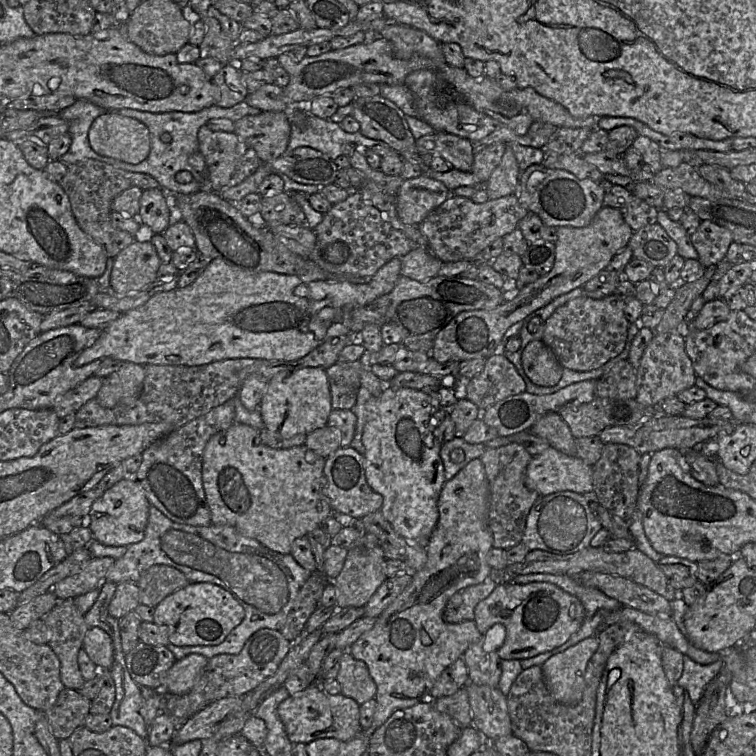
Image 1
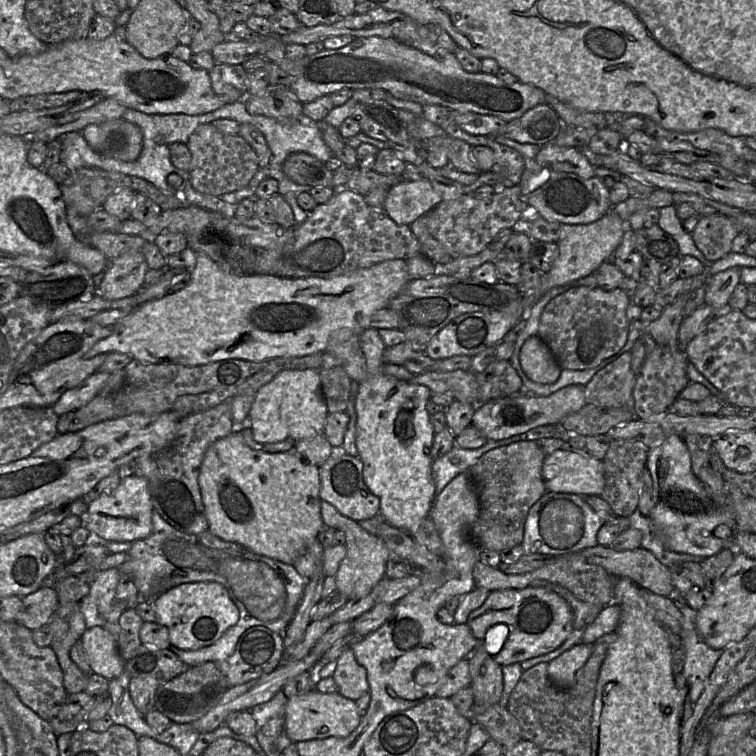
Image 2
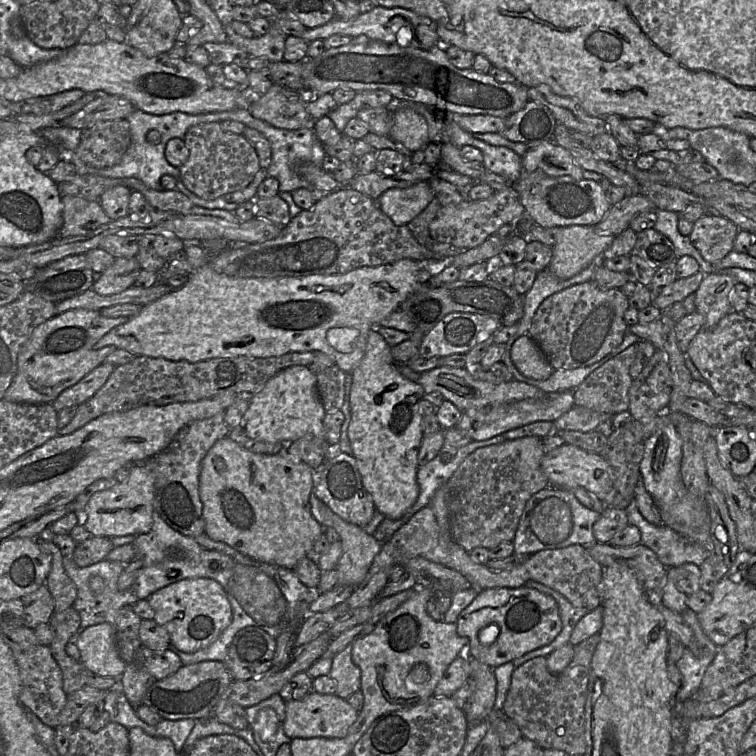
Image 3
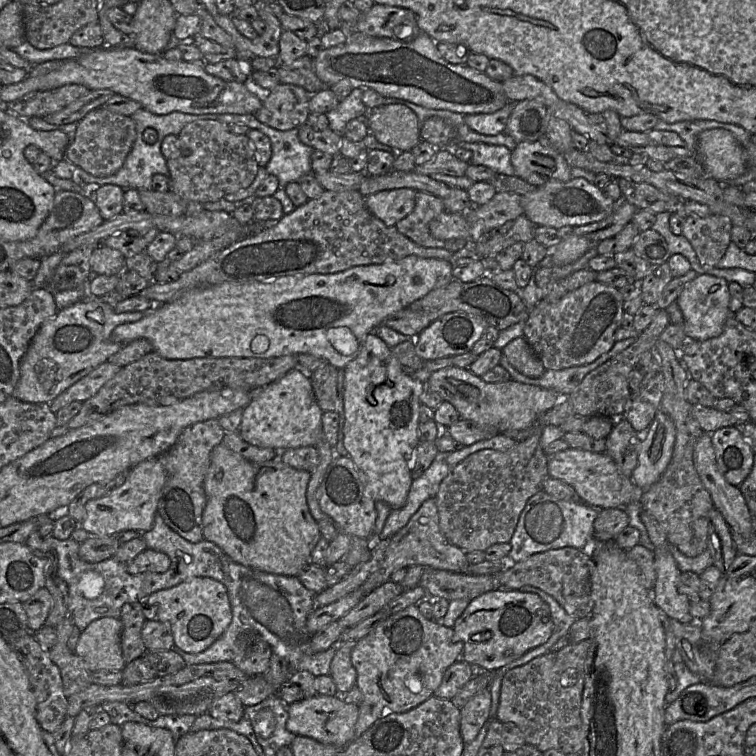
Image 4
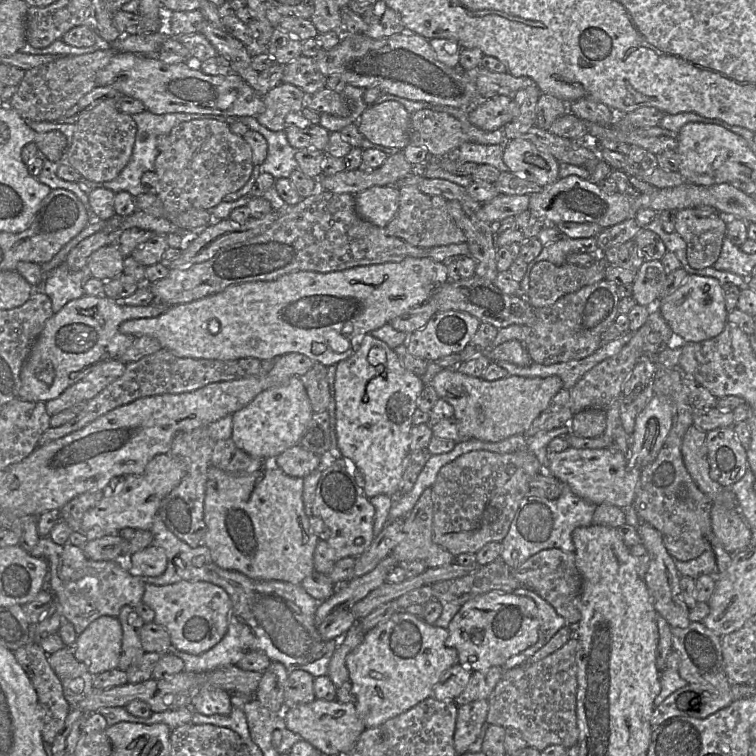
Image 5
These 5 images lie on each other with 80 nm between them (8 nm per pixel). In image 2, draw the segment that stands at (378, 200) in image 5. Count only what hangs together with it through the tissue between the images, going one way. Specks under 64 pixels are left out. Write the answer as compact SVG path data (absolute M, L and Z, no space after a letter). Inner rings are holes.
M401 180L389 188L383 209L395 223L409 226L441 201L442 196L428 180Z

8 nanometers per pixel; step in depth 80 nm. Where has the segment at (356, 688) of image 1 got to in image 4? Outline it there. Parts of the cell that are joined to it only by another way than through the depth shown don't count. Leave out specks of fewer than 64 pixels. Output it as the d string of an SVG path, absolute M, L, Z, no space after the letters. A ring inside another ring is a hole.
M355 640L339 642L331 662L329 675L333 678L339 695L344 695L356 686L357 672L351 661L352 650L356 644Z

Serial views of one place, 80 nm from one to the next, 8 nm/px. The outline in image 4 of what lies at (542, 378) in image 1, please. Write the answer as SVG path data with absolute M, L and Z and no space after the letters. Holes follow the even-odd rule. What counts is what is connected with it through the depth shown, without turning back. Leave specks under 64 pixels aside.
M524 337L513 339L501 350L509 363L524 376L538 378L546 370Z

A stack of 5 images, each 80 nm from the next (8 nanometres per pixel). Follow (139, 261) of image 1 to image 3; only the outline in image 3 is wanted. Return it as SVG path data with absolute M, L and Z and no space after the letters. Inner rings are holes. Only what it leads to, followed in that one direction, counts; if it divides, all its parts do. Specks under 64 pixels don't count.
M135 257L116 258L113 264L101 273L100 279L92 285L92 290L101 296L118 294L132 287L142 270Z

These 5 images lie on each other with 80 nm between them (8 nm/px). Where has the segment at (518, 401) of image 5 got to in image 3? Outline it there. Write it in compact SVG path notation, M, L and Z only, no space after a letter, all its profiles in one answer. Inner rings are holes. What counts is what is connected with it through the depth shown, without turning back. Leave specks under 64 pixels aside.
M441 366L422 373L416 383L420 384L427 394L433 392L441 393L446 400L452 402L463 413L487 405L517 402L525 399L542 397L545 394L540 389L524 382L512 380L509 382L492 384L487 381L479 380L465 368L453 368L449 366Z

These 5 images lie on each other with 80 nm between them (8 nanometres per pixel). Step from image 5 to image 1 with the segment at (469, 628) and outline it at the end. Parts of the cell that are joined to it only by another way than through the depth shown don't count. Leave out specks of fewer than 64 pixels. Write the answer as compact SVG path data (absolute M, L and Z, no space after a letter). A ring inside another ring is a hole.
M499 584L492 593L475 607L474 621L485 636L495 624L505 627L506 638L497 650L501 660L524 660L560 647L581 627L585 609L580 600L554 584Z

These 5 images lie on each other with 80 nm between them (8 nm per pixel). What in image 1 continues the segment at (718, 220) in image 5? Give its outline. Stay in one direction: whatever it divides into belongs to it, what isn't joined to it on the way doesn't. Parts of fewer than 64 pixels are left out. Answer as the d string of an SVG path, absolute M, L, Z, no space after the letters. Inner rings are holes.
M709 220L700 222L698 228L690 235L690 240L698 253L698 261L705 268L724 261L733 242L732 234L727 228Z

